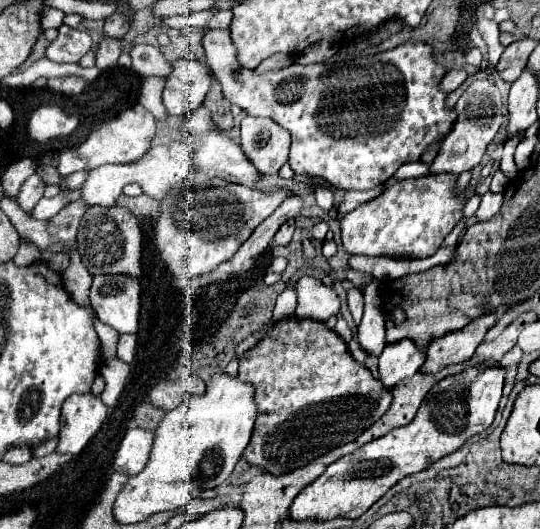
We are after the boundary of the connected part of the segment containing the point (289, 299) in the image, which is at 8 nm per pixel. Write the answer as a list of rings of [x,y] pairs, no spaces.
[[[287,285],[287,289],[277,297],[277,305],[273,311],[273,319],[283,319],[293,315],[297,309],[297,293],[293,285]]]

